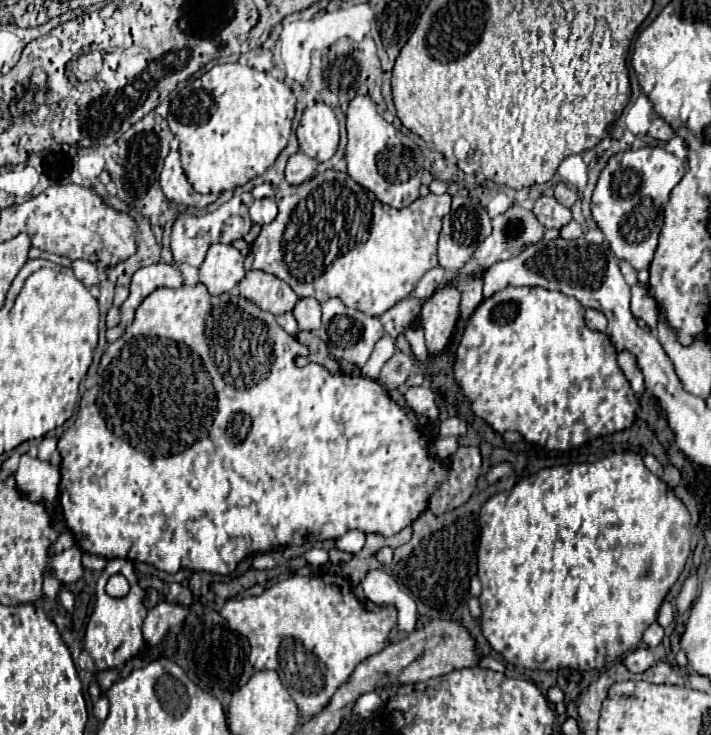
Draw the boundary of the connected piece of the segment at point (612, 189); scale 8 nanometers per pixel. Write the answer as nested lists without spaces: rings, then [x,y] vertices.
[[[661,146],[625,150],[613,156],[601,172],[593,190],[593,220],[603,230],[615,256],[627,260],[633,270],[643,270],[651,264],[665,222],[663,210],[669,202],[671,190],[681,182],[683,174],[685,164]]]

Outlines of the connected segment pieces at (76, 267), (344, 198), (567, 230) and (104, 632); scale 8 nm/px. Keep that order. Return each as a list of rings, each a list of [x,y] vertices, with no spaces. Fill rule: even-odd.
[[[75,260],[75,262],[73,262],[73,272],[75,272],[75,276],[77,276],[87,288],[98,286],[100,283],[97,267],[91,262]]]
[[[327,170],[299,186],[283,186],[277,190],[275,202],[279,214],[271,224],[261,228],[261,234],[251,244],[245,258],[245,270],[263,270],[287,282],[299,298],[315,298],[321,304],[329,298],[339,298],[345,306],[357,308],[367,316],[381,316],[399,300],[407,298],[423,274],[437,266],[437,236],[441,220],[449,212],[451,196],[429,194],[417,198],[411,206],[395,210],[375,202],[363,186],[351,180],[345,172]]]
[[[571,220],[563,230],[559,230],[561,232],[561,238],[565,238],[565,240],[575,240],[575,238],[579,238],[581,234],[583,234],[583,230],[581,230],[581,226],[575,222],[575,220]]]
[[[119,558],[109,560],[105,570],[101,572],[101,576],[97,580],[97,602],[95,602],[95,610],[93,610],[93,614],[87,622],[83,638],[84,649],[91,654],[97,670],[113,670],[113,668],[125,664],[127,660],[131,660],[146,647],[141,629],[148,610],[145,610],[143,604],[141,604],[143,596],[145,596],[145,592],[137,584],[133,564],[127,562],[127,560],[119,560]],[[113,574],[123,574],[127,578],[131,590],[125,598],[111,598],[105,592],[105,584]]]

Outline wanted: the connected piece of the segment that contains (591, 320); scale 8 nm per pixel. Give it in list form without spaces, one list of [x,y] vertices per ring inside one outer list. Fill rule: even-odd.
[[[587,310],[585,322],[591,330],[597,330],[597,332],[605,332],[605,328],[607,328],[607,318],[603,314],[599,314],[597,310]]]

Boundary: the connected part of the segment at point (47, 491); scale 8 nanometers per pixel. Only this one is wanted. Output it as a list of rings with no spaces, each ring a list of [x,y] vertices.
[[[23,454],[15,472],[15,480],[19,492],[31,502],[53,504],[59,497],[61,468]]]

